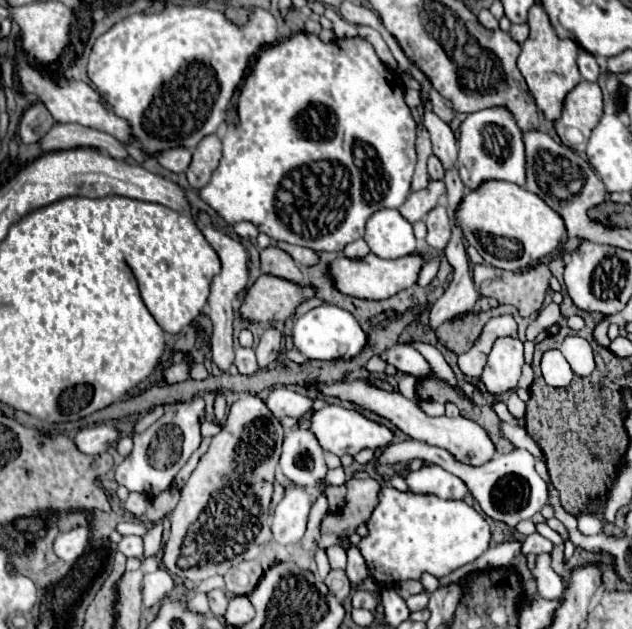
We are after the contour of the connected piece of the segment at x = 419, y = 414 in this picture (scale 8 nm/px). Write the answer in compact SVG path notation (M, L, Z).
M343 379L343 381L337 381L333 385L321 385L319 387L325 395L333 395L333 397L339 397L339 399L347 399L351 403L359 403L363 405L365 409L389 419L391 423L395 423L403 433L407 433L411 439L415 441L423 441L427 445L433 445L433 447L441 447L441 449L447 449L457 461L459 461L459 447L469 447L471 451L471 457L467 461L467 465L471 467L481 467L485 465L487 461L493 459L493 455L497 453L495 449L495 443L491 441L489 433L475 421L471 419L465 419L465 417L447 417L447 415L441 415L441 417L431 417L427 415L417 403L405 399L401 393L389 393L389 391L381 391L377 387L371 387L367 381L363 379Z

